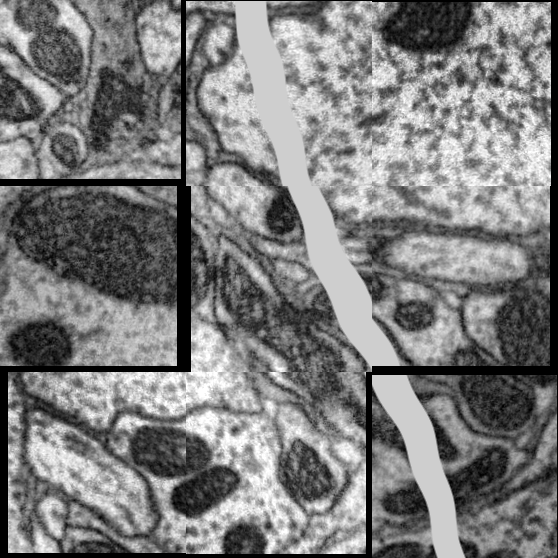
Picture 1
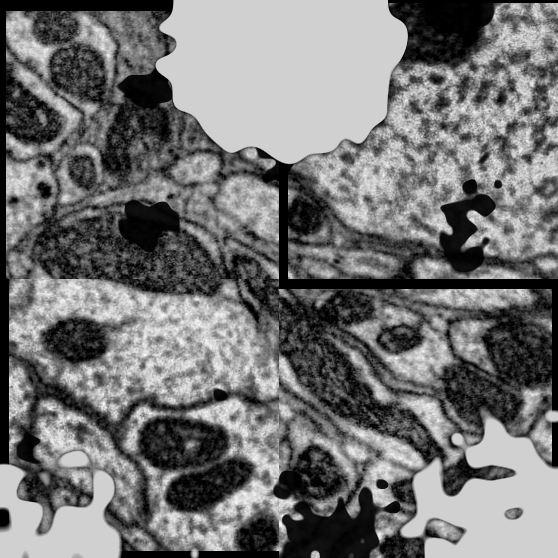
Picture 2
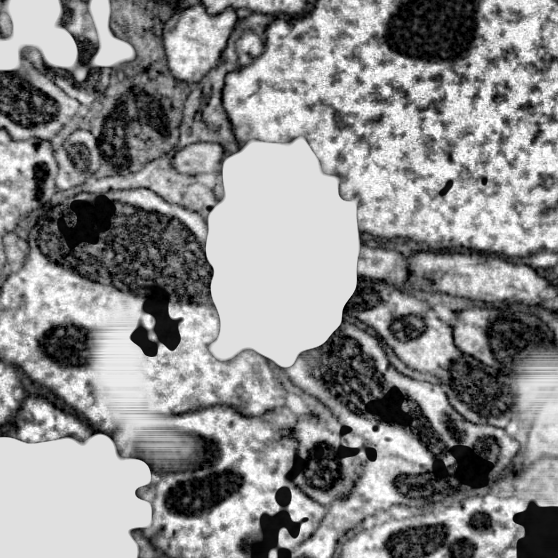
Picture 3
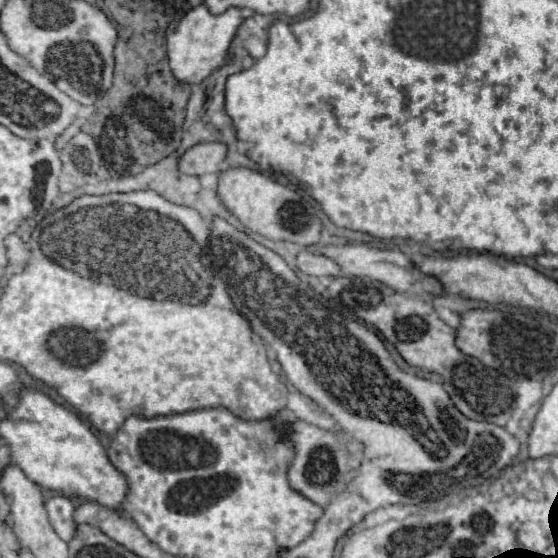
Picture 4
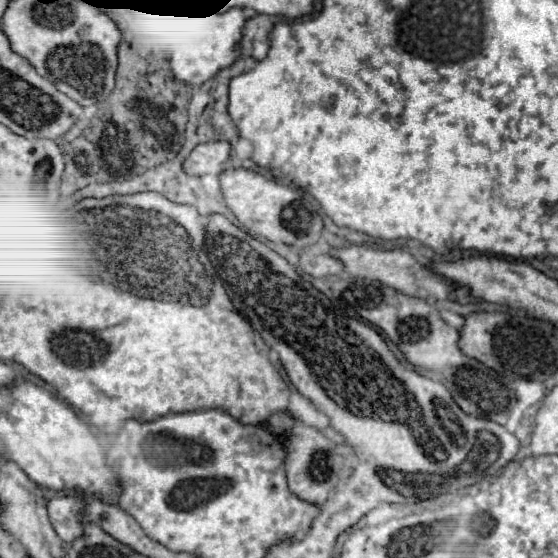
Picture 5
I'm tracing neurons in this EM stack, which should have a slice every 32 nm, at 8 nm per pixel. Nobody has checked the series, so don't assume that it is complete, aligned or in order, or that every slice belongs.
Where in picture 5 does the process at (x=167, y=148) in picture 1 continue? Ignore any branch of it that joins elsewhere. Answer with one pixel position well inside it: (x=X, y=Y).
(x=208, y=159)

